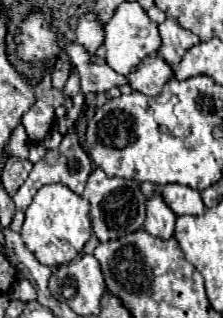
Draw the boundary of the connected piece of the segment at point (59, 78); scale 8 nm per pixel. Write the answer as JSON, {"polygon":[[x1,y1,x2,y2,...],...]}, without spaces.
{"polygon":[[58,60,58,66,56,66,54,74,52,74,52,86,54,86,54,88,58,88,58,90,64,88,64,84,66,84,66,80,68,80,68,74,70,74,68,68,70,68,70,66,68,66,66,62]]}

